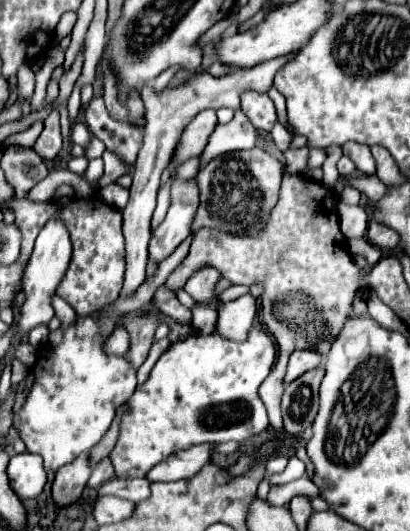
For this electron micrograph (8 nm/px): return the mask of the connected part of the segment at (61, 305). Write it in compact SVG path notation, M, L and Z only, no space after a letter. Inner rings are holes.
M52 295L52 307L56 311L56 317L60 317L62 323L68 323L68 319L76 319L74 309L64 299L60 299L58 295Z

